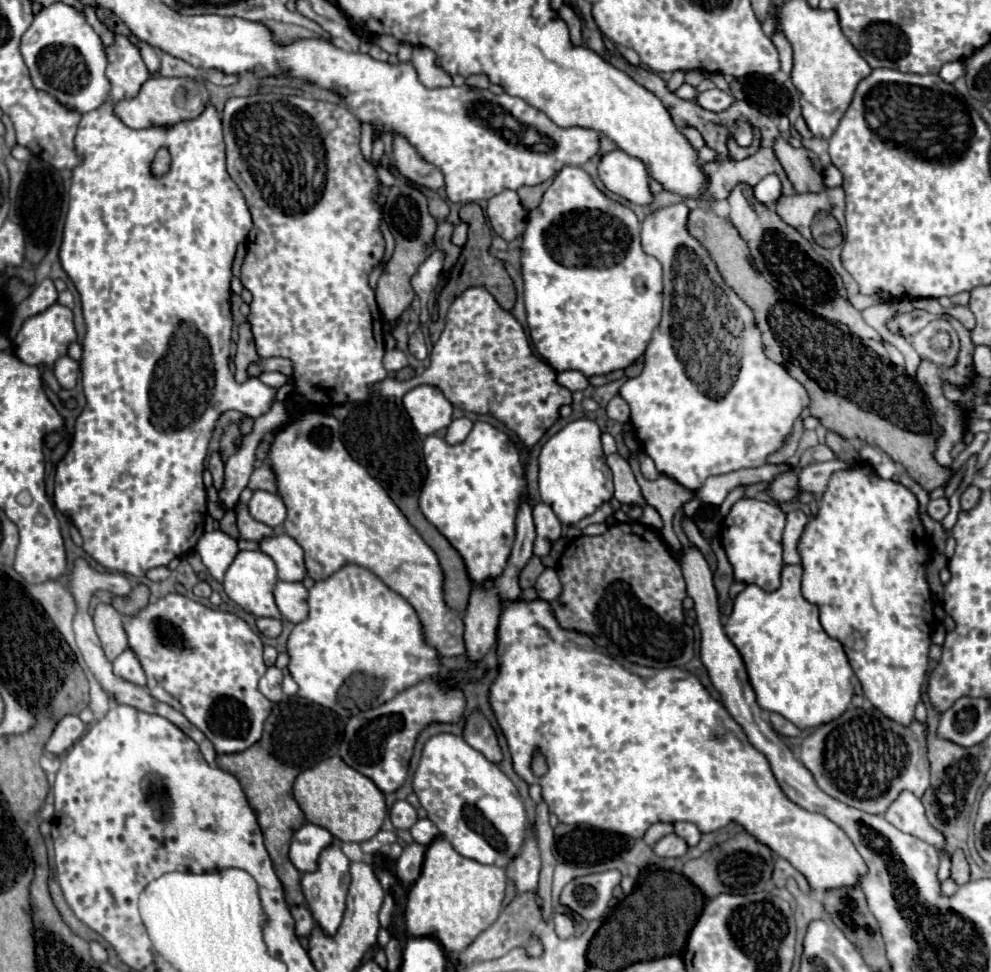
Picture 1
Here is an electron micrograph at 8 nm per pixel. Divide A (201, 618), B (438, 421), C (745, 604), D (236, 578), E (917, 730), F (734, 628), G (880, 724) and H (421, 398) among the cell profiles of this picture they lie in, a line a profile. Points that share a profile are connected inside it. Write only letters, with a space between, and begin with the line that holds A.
A
B H
C F
D
E G

